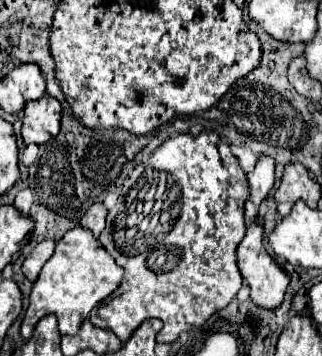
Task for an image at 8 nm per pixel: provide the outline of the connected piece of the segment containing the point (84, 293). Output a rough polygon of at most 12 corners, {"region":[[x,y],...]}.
{"region":[[86,228],[68,230],[24,314],[28,340],[54,314],[76,334],[122,268]]}

